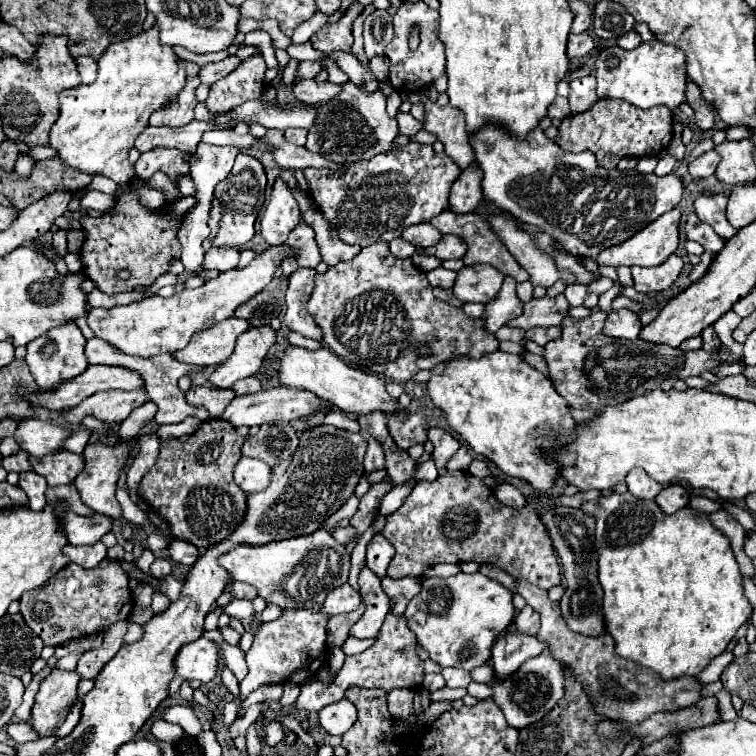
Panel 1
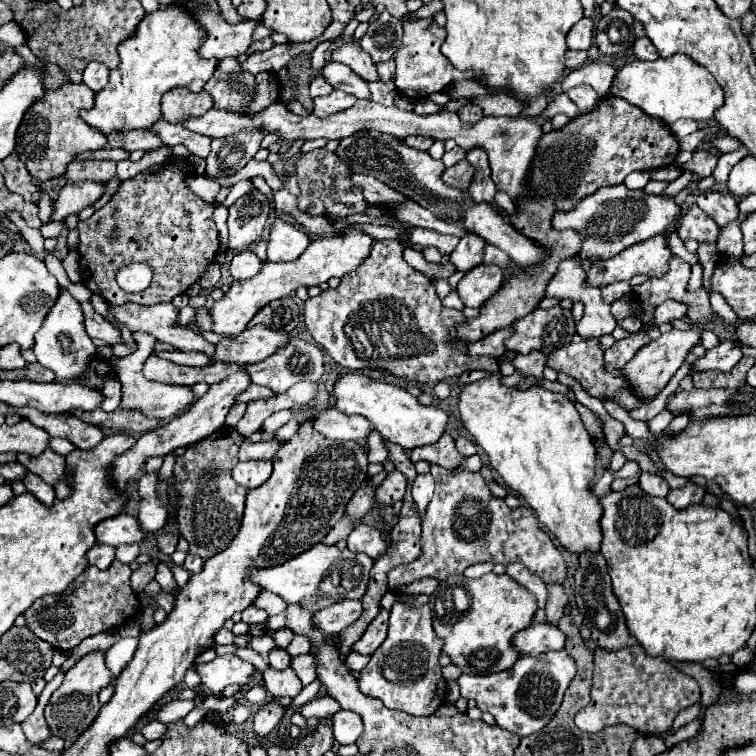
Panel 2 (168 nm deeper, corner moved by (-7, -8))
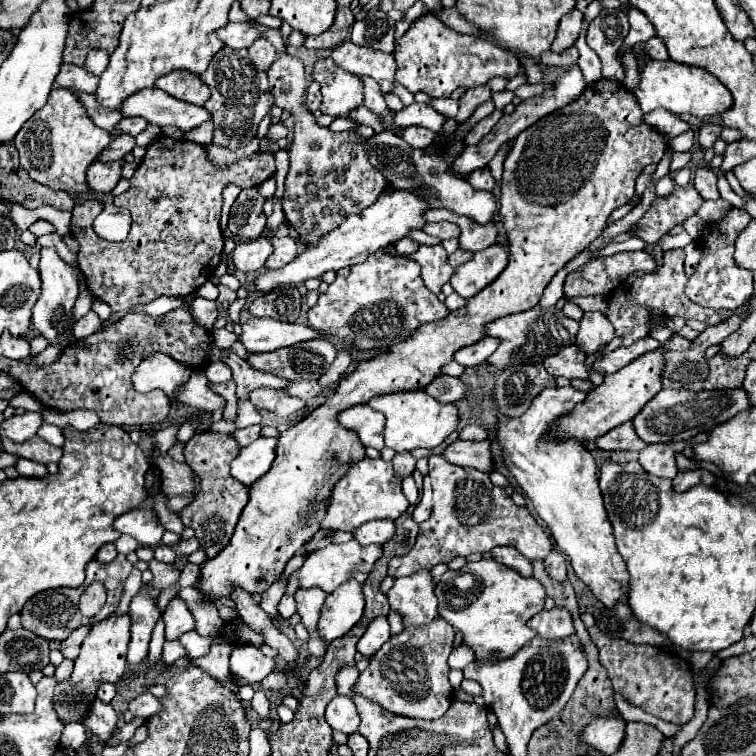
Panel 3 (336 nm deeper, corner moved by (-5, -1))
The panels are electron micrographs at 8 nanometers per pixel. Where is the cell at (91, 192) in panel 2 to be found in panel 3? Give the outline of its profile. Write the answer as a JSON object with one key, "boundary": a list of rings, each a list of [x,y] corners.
{"boundary":[[[114,161],[114,163],[92,163],[86,171],[86,179],[88,179],[88,187],[90,191],[96,193],[110,193],[116,183],[120,181],[120,167],[122,161]]]}

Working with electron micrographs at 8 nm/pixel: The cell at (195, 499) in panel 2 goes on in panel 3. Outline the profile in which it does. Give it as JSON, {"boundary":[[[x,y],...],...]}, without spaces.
{"boundary":[[[214,431],[194,435],[184,445],[186,463],[198,473],[202,481],[202,489],[198,497],[184,509],[180,519],[186,527],[192,527],[196,531],[196,539],[200,541],[200,547],[206,551],[208,557],[216,557],[230,541],[238,517],[248,503],[248,487],[230,475],[230,463],[238,453],[240,453],[240,445],[238,441],[234,441],[232,435],[222,435]]]}

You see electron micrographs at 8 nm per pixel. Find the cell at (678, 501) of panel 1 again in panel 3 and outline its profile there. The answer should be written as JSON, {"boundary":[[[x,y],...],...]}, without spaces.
{"boundary":[[[682,471],[682,473],[678,473],[678,475],[672,479],[672,489],[674,489],[676,493],[682,493],[682,491],[698,485],[698,483],[700,483],[700,475],[702,475],[700,471]]]}

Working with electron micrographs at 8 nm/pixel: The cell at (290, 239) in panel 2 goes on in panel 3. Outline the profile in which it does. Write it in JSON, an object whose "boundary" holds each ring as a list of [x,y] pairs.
{"boundary":[[[272,237],[270,241],[272,241],[272,247],[274,247],[274,253],[268,257],[266,267],[278,269],[278,267],[284,267],[286,263],[290,263],[296,257],[296,253],[298,253],[296,239],[292,239],[292,237]]]}

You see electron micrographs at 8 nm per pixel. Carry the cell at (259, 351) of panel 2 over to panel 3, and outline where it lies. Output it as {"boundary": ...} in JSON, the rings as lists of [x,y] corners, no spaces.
{"boundary":[[[252,317],[242,327],[244,327],[244,333],[240,335],[240,339],[248,353],[276,351],[306,339],[320,337],[320,333],[308,325],[282,323],[270,317]]]}

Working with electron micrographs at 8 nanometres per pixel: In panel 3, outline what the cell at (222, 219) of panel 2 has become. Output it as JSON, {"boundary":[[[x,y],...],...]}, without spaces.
{"boundary":[[[226,185],[226,189],[224,189],[224,193],[222,193],[222,197],[224,197],[224,205],[222,205],[222,217],[220,217],[220,229],[226,233],[226,221],[228,221],[228,213],[230,213],[230,207],[232,207],[232,203],[236,201],[236,197],[238,197],[238,193],[240,193],[242,189],[238,187],[238,185]]]}

